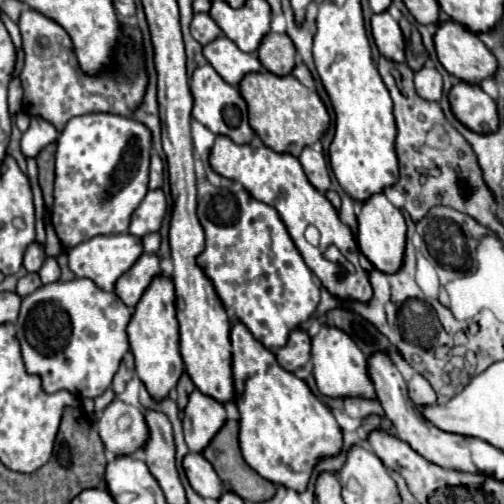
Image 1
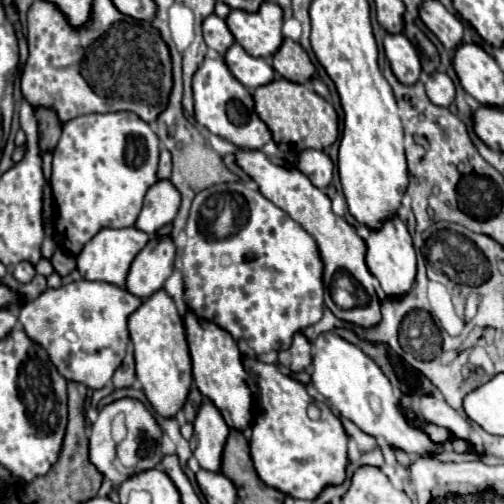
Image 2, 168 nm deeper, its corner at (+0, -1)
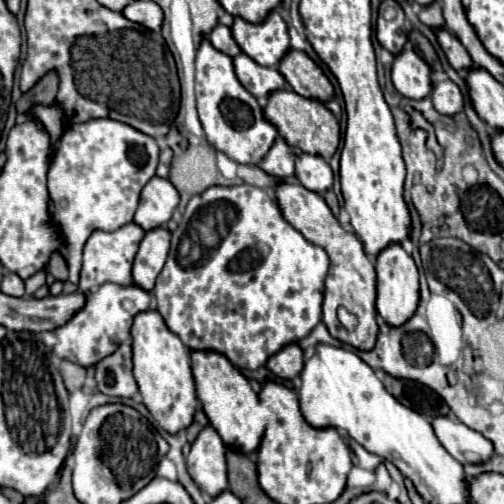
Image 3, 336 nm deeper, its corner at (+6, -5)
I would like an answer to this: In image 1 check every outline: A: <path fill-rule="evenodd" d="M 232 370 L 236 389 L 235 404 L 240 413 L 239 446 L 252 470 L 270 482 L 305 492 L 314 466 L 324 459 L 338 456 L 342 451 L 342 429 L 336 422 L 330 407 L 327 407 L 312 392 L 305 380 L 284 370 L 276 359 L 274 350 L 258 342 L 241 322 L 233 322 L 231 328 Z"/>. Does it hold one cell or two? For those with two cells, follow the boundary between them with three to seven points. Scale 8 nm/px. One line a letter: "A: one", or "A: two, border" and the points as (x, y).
A: one

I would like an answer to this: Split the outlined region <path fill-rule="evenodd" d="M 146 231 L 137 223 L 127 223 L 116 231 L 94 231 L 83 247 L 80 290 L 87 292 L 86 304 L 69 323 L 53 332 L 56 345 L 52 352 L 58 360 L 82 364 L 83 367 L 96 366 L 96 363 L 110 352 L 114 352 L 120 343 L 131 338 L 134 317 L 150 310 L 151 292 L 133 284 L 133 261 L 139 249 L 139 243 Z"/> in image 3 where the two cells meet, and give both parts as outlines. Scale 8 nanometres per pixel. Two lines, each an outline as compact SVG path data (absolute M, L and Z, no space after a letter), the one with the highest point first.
M127 223L116 231L97 230L91 233L83 247L82 269L77 287L84 292L90 292L104 283L116 283L122 286L133 284L133 261L145 234L146 231L137 223Z
M104 283L87 292L83 309L78 311L69 323L53 332L56 337L53 356L58 360L68 360L87 368L96 366L100 359L114 352L120 343L131 338L134 317L150 310L150 294L151 292L136 284L122 286L116 283Z

